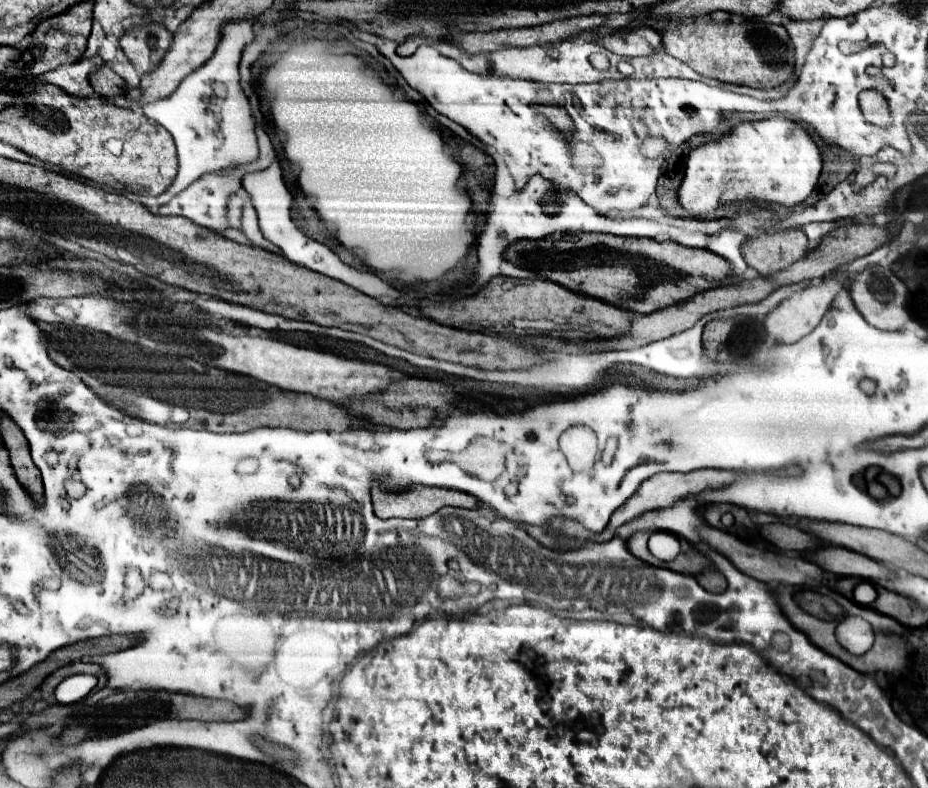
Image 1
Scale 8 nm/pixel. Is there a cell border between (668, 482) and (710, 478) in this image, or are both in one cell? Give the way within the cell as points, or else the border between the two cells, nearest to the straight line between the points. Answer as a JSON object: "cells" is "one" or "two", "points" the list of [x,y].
{"cells":"one","points":[[689,484]]}

